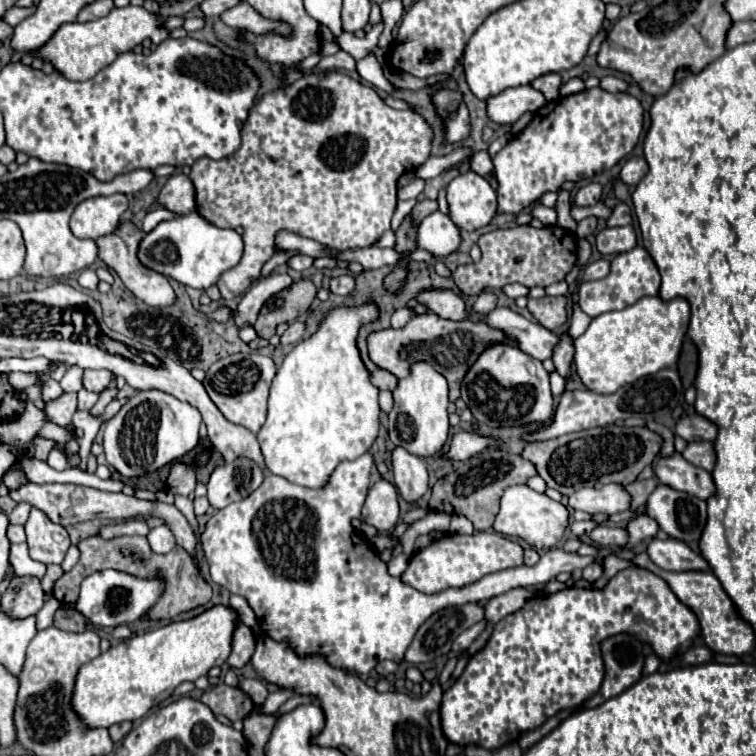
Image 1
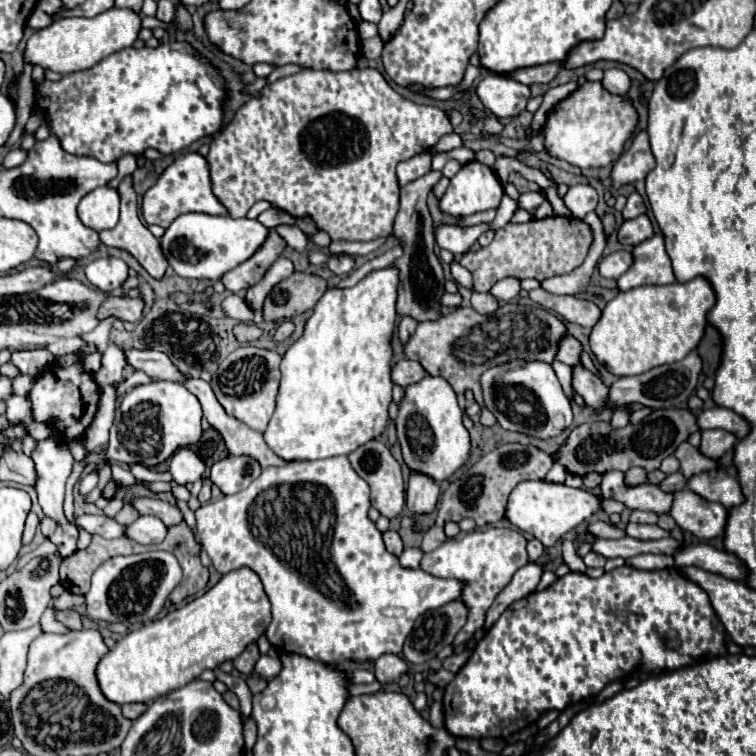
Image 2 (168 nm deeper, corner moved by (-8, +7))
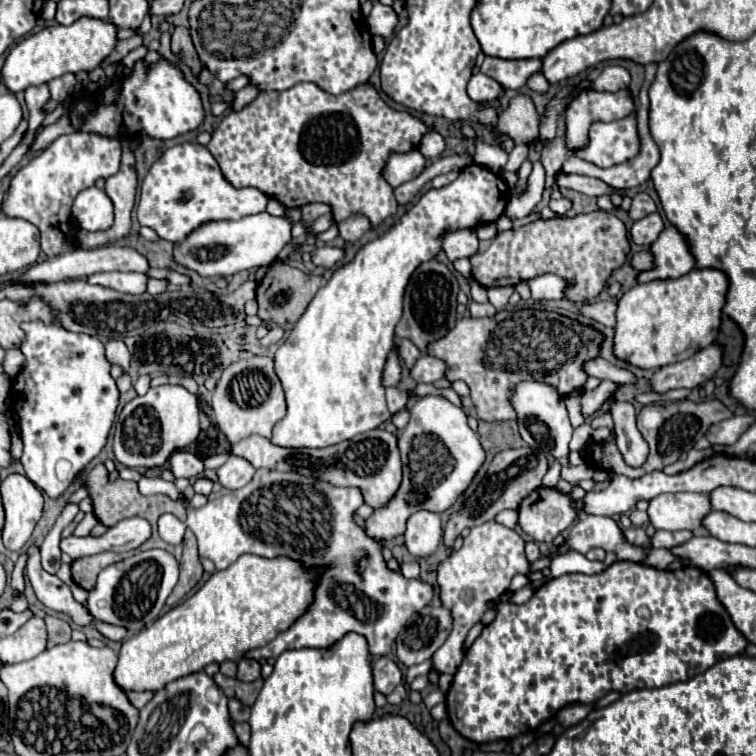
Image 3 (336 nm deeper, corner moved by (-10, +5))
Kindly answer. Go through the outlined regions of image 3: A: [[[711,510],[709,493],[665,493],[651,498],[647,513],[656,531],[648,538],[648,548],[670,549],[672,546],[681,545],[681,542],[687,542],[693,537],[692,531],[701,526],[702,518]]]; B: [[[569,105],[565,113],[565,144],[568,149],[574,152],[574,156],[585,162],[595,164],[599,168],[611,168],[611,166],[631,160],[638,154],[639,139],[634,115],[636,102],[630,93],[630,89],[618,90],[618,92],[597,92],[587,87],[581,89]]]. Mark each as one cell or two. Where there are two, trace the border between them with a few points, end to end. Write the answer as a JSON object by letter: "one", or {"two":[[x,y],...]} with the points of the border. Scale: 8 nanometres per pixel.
{"A":{"two":[[656,530],[688,529],[691,531]]},"B":{"two":[[633,114],[611,121],[594,121],[588,128],[587,142],[572,150]]}}

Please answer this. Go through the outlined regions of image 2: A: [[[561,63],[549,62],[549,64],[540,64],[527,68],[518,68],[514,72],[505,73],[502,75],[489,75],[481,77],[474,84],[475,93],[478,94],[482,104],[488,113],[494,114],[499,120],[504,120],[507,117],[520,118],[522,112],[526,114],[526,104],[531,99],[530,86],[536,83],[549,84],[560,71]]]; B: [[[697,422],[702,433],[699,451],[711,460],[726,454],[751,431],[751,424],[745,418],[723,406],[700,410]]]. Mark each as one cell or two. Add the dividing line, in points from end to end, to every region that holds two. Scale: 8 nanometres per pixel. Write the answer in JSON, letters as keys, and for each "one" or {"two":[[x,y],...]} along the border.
{"A":{"two":[[501,75],[524,83],[529,87]]},"B":{"two":[[700,430],[720,427],[729,431],[737,440]]}}

